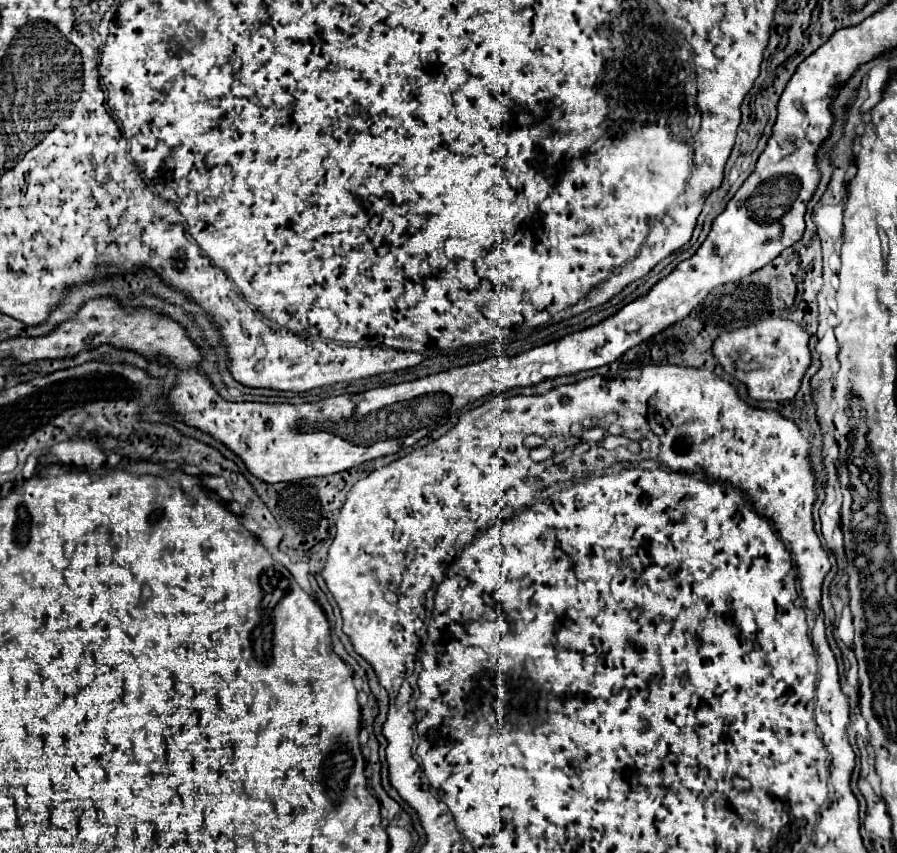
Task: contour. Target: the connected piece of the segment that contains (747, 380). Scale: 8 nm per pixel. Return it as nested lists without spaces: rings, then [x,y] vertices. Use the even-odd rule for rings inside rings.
[[[778,316],[720,334],[712,352],[724,370],[746,384],[748,394],[754,400],[792,400],[800,390],[804,372],[812,364],[806,330],[800,324]]]

